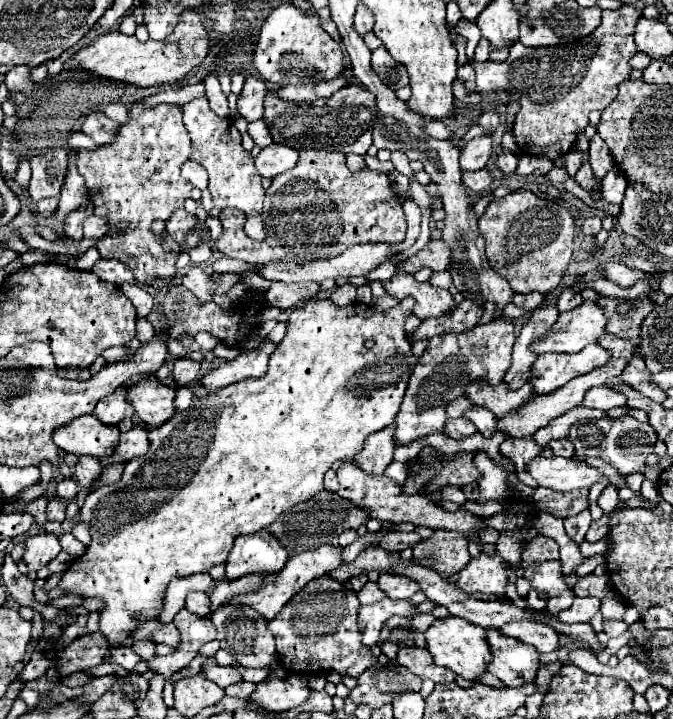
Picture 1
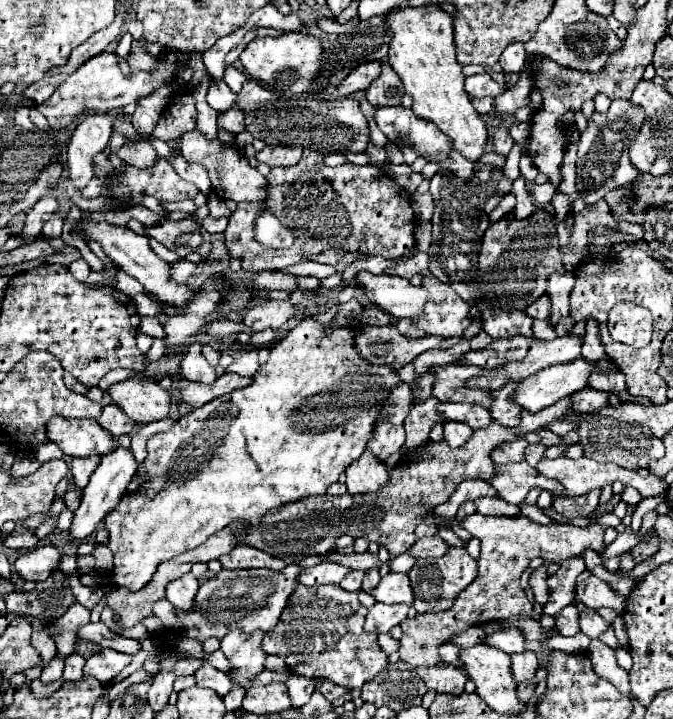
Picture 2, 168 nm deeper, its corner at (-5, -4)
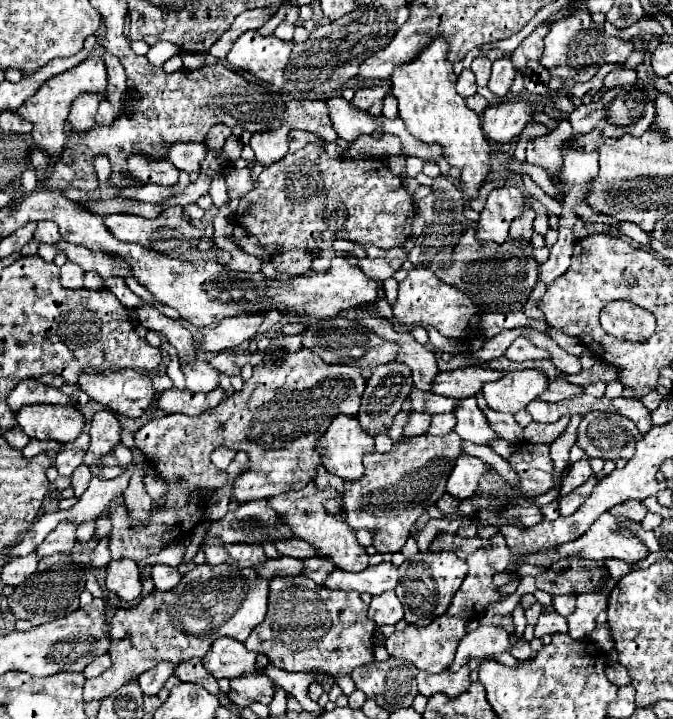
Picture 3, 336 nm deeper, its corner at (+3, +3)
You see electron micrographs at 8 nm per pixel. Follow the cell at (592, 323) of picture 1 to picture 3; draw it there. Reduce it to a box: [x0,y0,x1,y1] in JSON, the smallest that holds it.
[431,366,505,400]

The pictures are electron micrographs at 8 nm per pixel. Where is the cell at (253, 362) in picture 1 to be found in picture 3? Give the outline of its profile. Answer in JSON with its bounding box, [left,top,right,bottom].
[157,388,223,416]

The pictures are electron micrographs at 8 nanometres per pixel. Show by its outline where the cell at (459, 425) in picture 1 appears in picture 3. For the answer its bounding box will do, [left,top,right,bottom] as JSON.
[429,414,455,436]

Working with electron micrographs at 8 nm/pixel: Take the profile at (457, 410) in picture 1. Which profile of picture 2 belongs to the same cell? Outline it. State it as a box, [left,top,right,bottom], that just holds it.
[405,397,447,447]

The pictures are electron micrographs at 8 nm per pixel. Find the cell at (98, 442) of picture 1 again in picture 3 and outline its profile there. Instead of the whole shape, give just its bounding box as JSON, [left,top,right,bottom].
[17,404,85,442]

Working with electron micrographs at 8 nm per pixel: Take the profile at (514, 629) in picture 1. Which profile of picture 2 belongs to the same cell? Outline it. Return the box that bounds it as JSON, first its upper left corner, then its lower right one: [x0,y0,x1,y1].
[485,627,527,653]

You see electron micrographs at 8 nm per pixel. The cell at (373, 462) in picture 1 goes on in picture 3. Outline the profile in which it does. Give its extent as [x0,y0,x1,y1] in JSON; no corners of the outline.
[357,362,413,436]

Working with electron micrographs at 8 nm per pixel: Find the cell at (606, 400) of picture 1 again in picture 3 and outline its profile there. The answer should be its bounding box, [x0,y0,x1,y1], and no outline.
[539,380,583,402]

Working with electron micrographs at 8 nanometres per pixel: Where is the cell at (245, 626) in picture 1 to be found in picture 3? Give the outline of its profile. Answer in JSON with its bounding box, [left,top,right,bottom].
[203,636,255,678]

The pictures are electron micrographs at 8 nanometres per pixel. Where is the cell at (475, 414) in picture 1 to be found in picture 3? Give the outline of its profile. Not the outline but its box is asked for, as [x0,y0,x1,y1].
[409,388,455,414]

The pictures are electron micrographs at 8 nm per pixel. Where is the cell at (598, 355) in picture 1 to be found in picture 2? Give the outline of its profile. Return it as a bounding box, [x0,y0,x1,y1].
[513,357,597,411]

